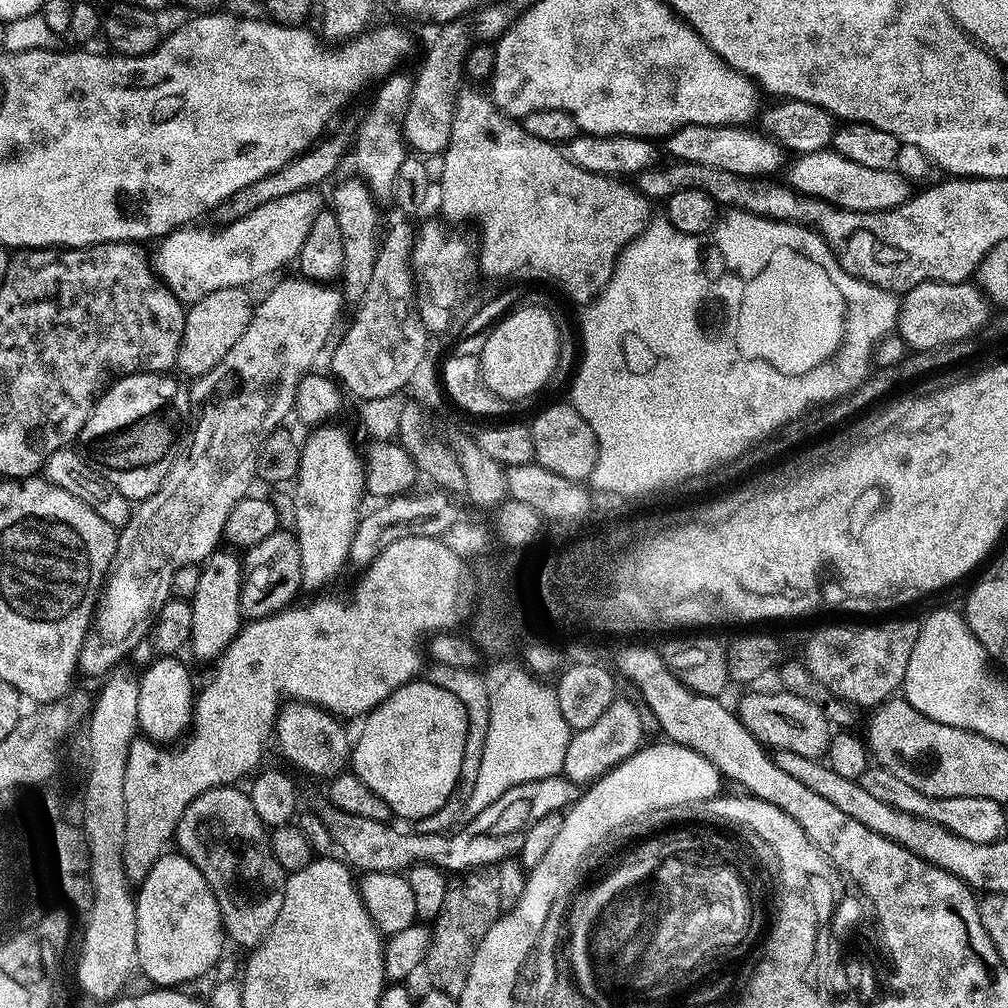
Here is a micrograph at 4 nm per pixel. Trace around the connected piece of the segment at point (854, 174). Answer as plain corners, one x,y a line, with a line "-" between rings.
825,150
797,155
796,161
787,169
787,183
797,192
825,200
835,208
845,208
855,212
885,212
905,204
910,195
910,181
899,172
886,170
870,170
870,166
858,166
858,162
850,162
850,158
842,158
835,150

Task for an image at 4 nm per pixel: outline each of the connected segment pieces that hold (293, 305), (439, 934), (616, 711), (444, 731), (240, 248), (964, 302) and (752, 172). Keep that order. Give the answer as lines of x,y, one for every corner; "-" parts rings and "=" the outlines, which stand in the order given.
295,279
273,286
272,293
253,307
250,326
246,326
246,334
230,346
230,354
226,354
214,370
199,377
193,383
196,385
191,385
190,404
195,409
196,433
188,445
185,443
179,449
159,490
150,498
139,501
128,523
119,529
116,559
104,581
94,613
94,638
85,640
80,650
78,668
81,673
103,677
116,666
111,664
118,663
123,656
127,657
136,643
149,635
157,603
156,588
163,584
165,587
174,570
187,564
201,565
221,547
230,510
234,510
243,496
249,495
251,488
248,487
254,484
256,459
262,442
275,428
281,427
293,411
300,378
309,375
311,368
308,367
319,358
328,340
328,331
335,326
336,315
342,307
341,293
332,289
335,287
315,280
=
469,870
449,879
442,910
431,925
431,944
423,967
428,968
431,987
437,992
459,998
470,974
470,962
478,942
502,915
498,902
498,878
492,870
=
613,700
594,726
575,731
567,744
563,775
579,784
589,784
599,779
614,765
620,764
639,749
644,740
644,724
637,708
628,700
=
417,678
403,684
363,717
360,733
355,733
350,748
350,768
355,772
386,806
390,806
393,817
415,822
434,814
445,806
459,781
459,770
465,749
467,734
467,712
454,693
434,686
425,678
=
313,187
274,198
246,214
246,218
238,218
216,230
220,232
207,232
196,226
177,228
159,241
156,256
154,252
154,267
160,279
185,306
206,298
206,294
214,294
219,288
252,286
255,280
299,257
302,242
306,242
314,218
322,211
318,192
=
928,280
925,284
914,286
910,291
903,293
899,306
895,331
909,349
918,351
968,340
990,320
990,301
972,282
941,284
938,280
=
691,124
682,126
678,131
667,137
668,152
673,161
698,166
714,166
718,170
730,170
730,174
742,174
743,176
762,176
765,178
776,174
780,167
783,169
785,147
772,136
758,130
755,132
752,126
737,126
734,124

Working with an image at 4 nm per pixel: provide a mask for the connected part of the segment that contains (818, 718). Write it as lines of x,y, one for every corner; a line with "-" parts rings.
781,690
752,692
740,700
738,715
740,721
754,734
754,738
769,749
794,750
794,754
806,754
806,758
820,758
828,751
833,733
824,715
823,707
805,698

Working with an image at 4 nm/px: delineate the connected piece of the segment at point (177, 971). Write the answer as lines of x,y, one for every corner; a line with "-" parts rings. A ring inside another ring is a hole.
165,854
157,858
150,870
150,874
146,874
146,878
138,886
138,891
134,896
136,901
136,959
139,969
143,969
155,981
154,984
158,986
184,986
187,980
196,980
199,976
206,975
219,962
220,955
224,952
224,944
226,945
224,917
220,915
220,907
216,901
215,894
212,892
212,887
206,882
202,870
198,870
198,866
194,866
194,862
190,862
188,857
183,854
175,855

